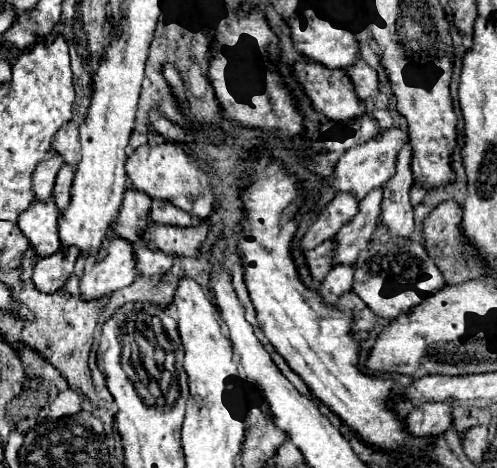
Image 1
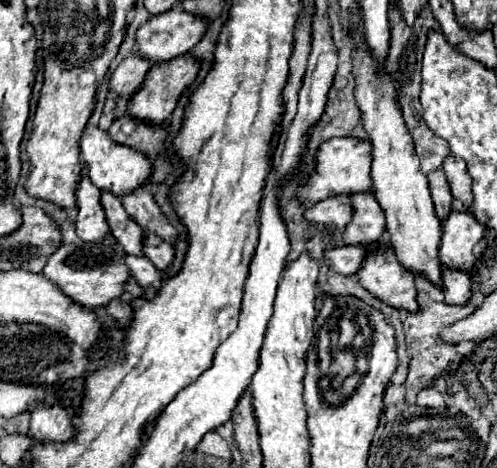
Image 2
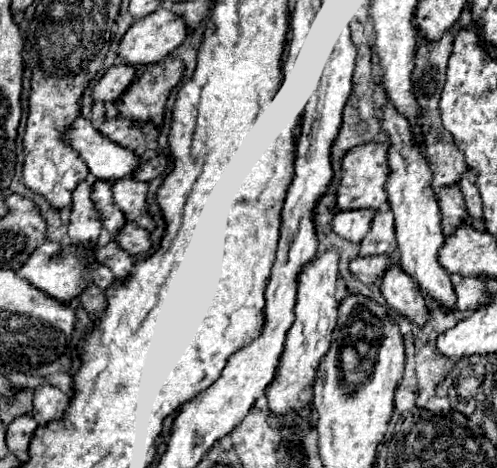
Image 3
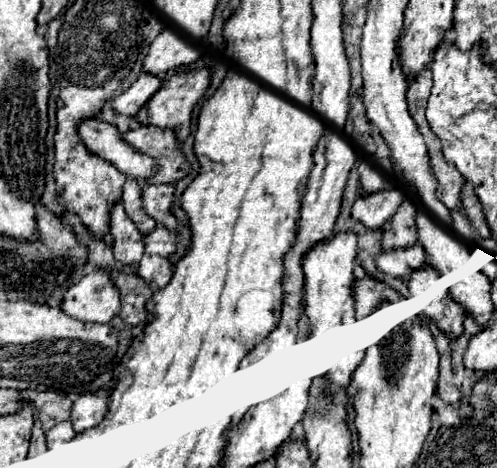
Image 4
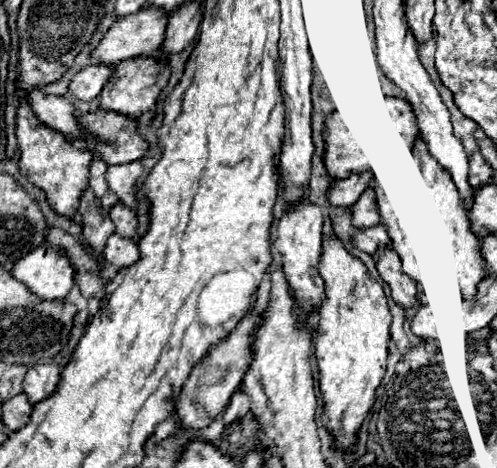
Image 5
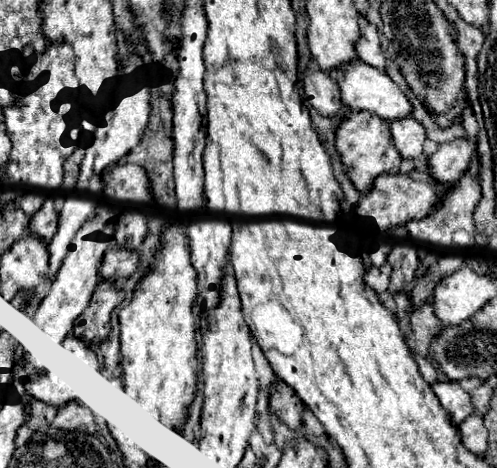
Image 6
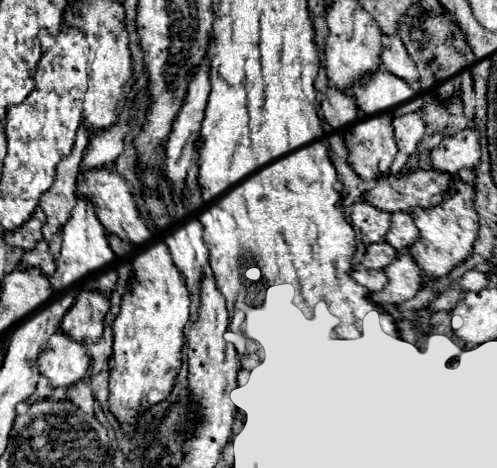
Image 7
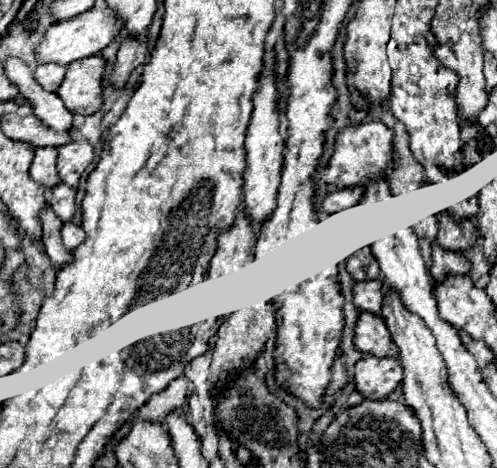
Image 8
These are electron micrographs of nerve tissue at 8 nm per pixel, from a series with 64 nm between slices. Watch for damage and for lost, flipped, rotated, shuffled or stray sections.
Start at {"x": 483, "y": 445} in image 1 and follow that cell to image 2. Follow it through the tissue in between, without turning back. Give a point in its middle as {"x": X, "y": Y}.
{"x": 11, "y": 449}

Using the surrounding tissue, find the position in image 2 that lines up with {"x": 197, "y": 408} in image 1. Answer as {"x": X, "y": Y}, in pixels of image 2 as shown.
{"x": 299, "y": 416}

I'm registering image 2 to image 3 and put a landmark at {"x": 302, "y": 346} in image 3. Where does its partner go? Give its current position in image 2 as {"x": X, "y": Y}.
{"x": 282, "y": 341}

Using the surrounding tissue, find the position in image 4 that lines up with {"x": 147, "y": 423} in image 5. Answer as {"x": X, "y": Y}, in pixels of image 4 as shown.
{"x": 211, "y": 457}

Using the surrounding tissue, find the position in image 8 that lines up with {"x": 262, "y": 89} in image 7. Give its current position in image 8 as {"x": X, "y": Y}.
{"x": 217, "y": 26}

